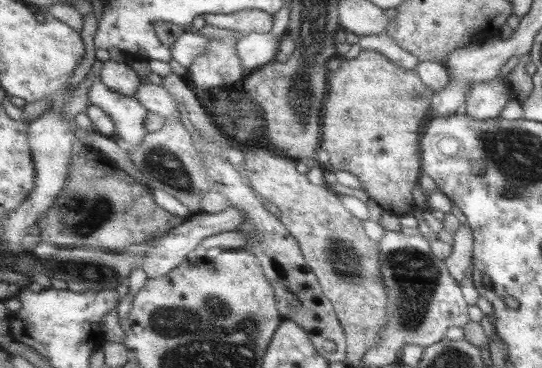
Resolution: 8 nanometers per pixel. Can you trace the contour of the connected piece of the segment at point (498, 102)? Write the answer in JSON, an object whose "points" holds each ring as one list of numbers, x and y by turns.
{"points":[[495,77,486,83,472,84,472,87,466,92,465,101,465,114,470,119,485,120,494,119,499,117,499,112,505,104,507,104,511,98,508,97,507,91,509,91,508,83,506,80,501,79,501,77]]}

